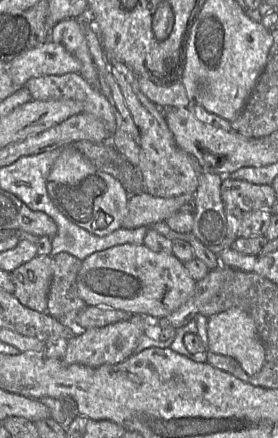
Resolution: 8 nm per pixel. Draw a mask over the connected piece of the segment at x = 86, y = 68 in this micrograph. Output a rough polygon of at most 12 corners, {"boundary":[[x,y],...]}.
{"boundary":[[81,19],[51,28],[61,44],[81,63],[79,74],[99,91]]}

